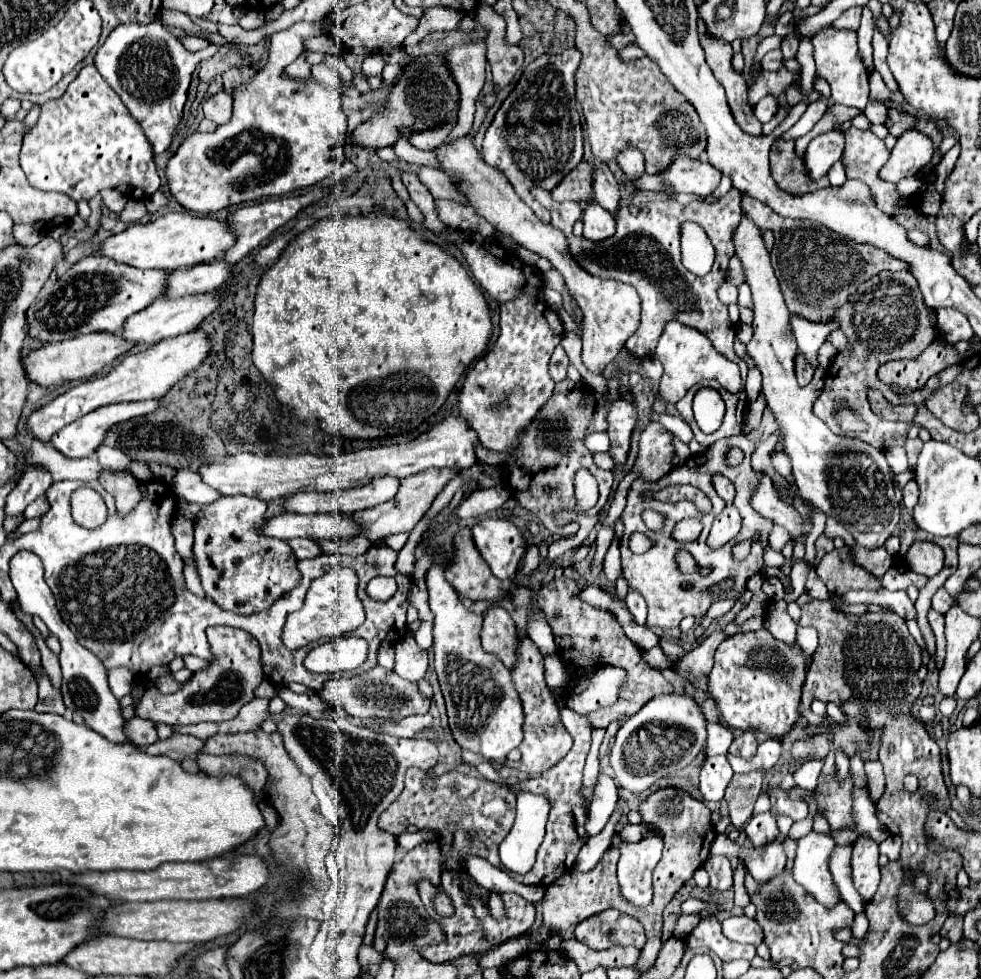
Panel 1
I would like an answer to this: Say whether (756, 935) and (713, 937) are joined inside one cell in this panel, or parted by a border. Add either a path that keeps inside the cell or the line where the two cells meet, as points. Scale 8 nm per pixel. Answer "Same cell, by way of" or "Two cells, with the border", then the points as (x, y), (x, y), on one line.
Two cells, with the border (721, 923), (723, 934), (727, 938), (729, 938), (729, 940), (745, 944), (752, 944), (756, 947)

